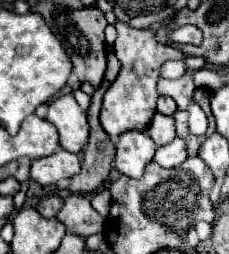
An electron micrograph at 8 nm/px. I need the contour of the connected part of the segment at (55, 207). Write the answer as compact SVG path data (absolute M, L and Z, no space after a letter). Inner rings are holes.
M44 196L40 202L38 202L38 206L36 206L36 210L44 216L44 218L54 218L56 214L58 214L58 210L62 208L62 198L60 196Z

